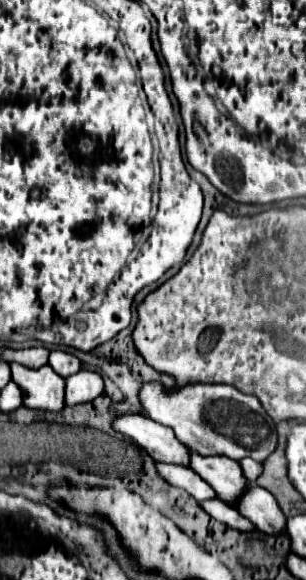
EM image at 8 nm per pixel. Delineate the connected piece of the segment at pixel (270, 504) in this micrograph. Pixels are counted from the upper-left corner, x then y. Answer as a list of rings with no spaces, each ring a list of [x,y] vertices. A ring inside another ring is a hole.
[[[251,485],[247,489],[247,493],[241,497],[237,509],[241,511],[241,515],[245,515],[259,531],[267,533],[267,535],[279,535],[285,533],[285,525],[287,525],[287,517],[283,515],[283,511],[279,509],[279,503],[275,501],[275,497],[265,491],[263,487]]]

